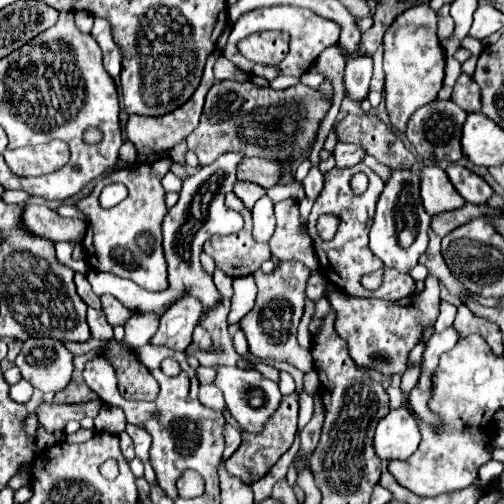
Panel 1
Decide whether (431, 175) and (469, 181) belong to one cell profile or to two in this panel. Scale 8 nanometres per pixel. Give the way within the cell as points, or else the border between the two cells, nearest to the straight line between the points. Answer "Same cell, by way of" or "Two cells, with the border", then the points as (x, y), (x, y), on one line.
Two cells, with the border (445, 166), (445, 172), (446, 175), (449, 177), (451, 184), (453, 184), (455, 190), (457, 190), (457, 192), (465, 199), (466, 203)

